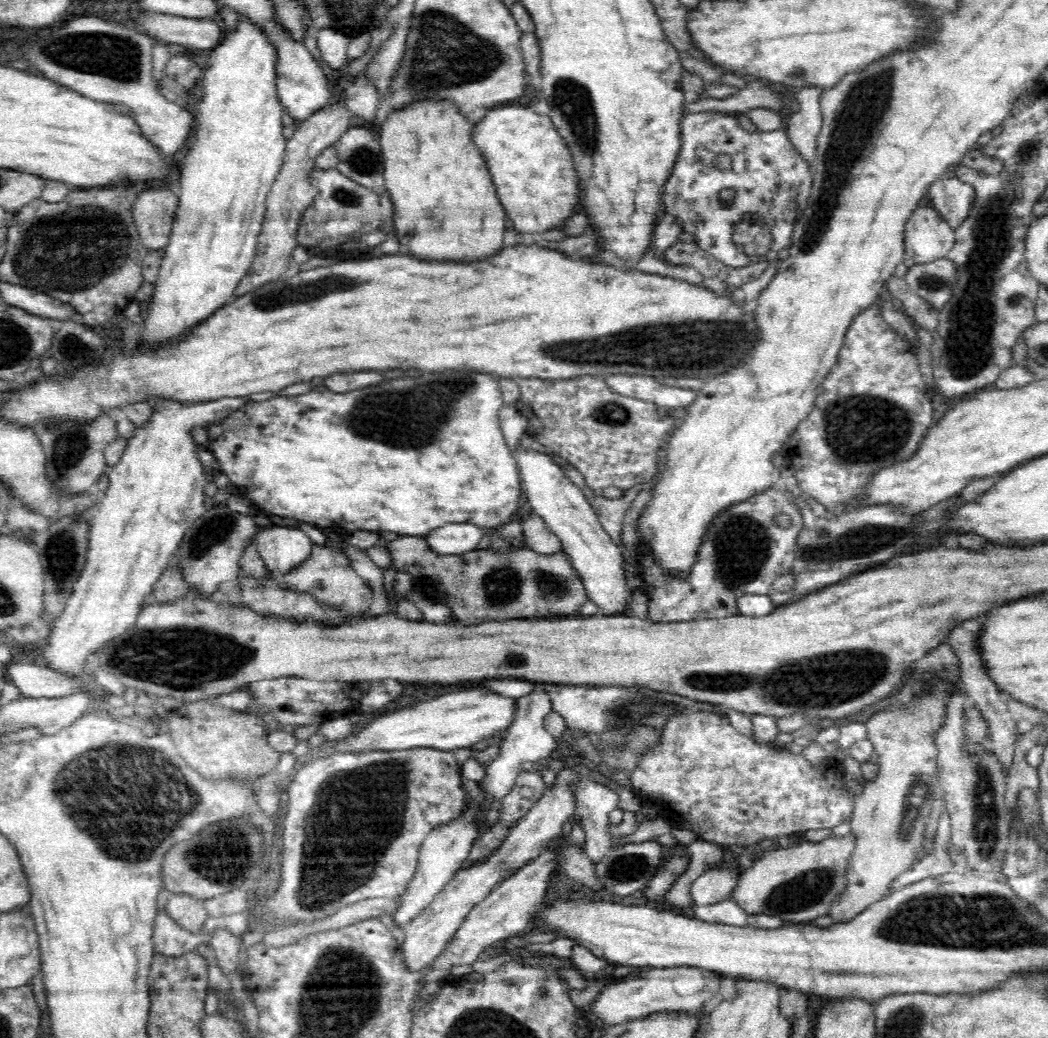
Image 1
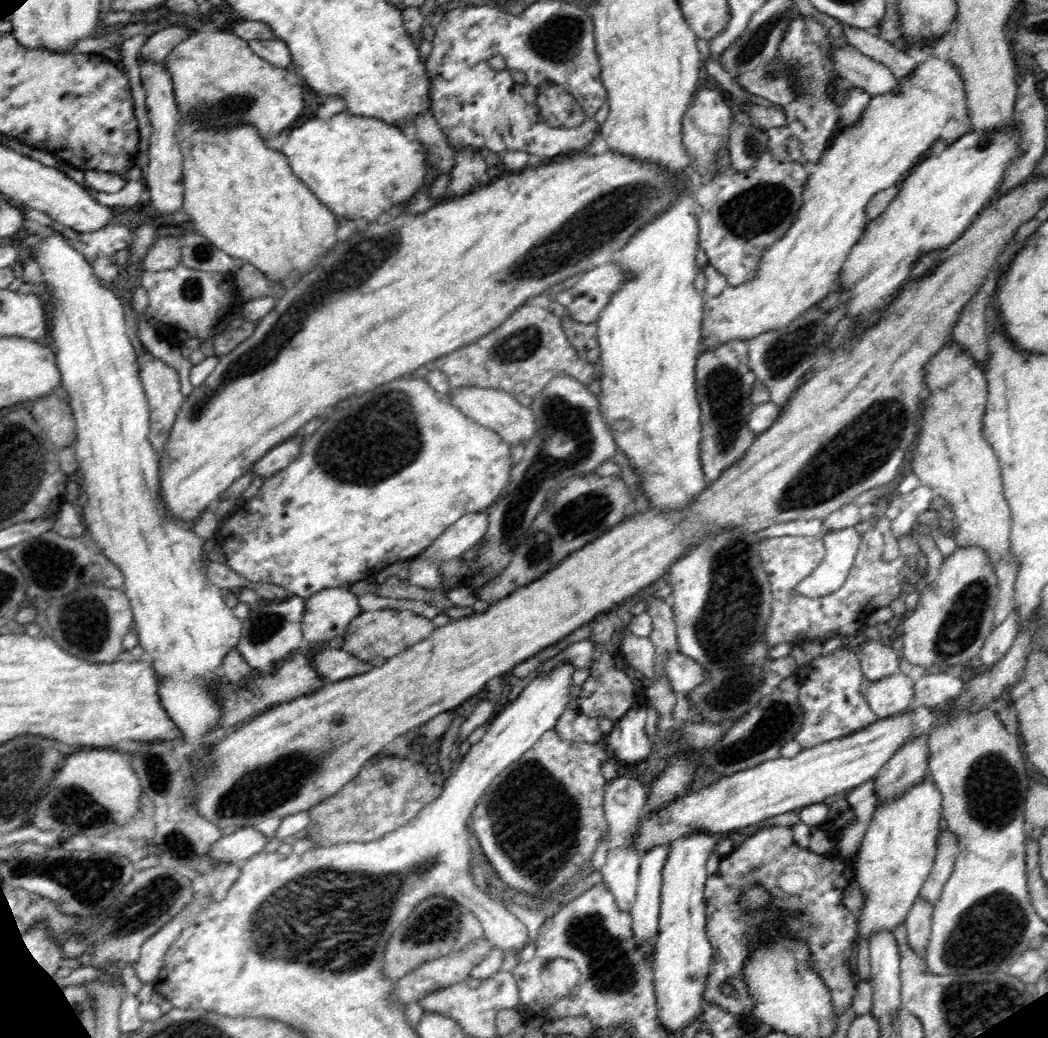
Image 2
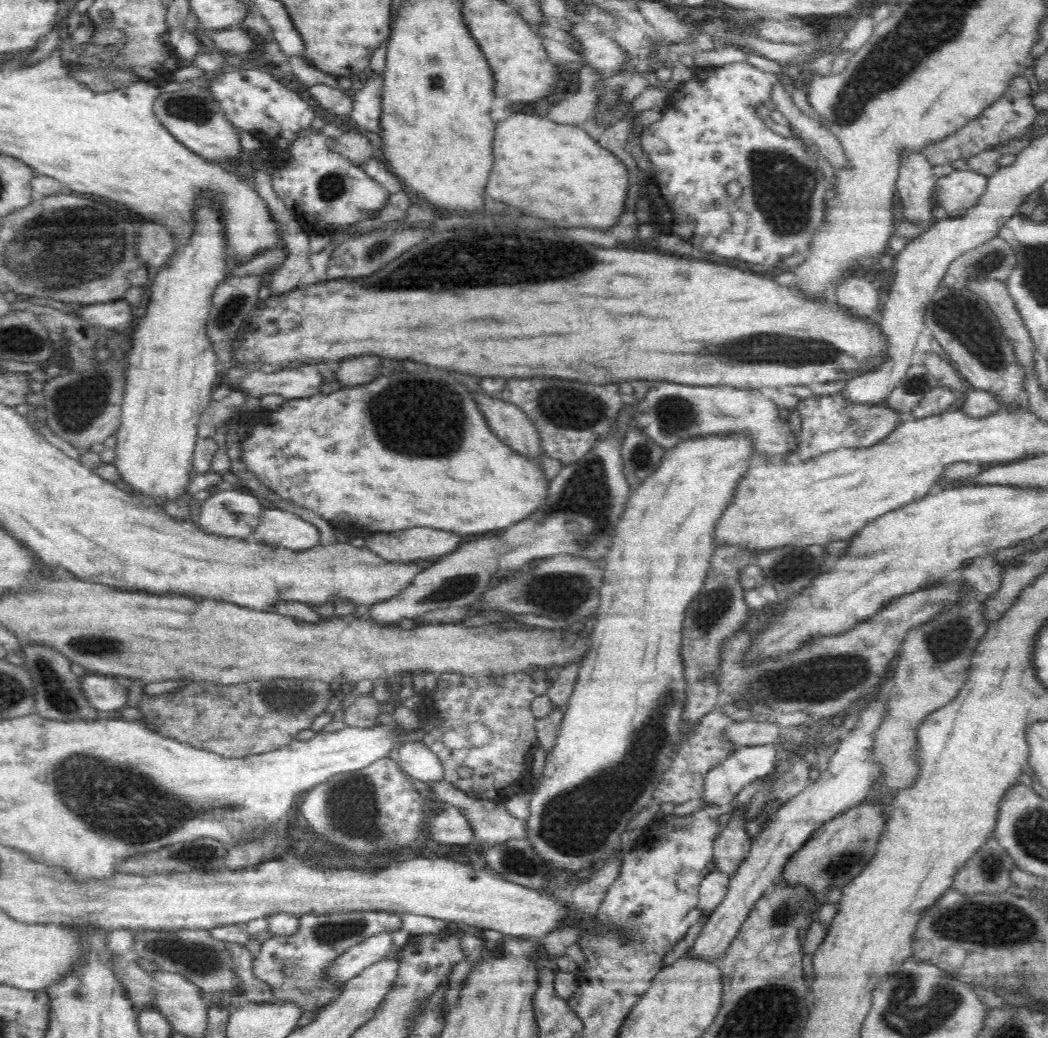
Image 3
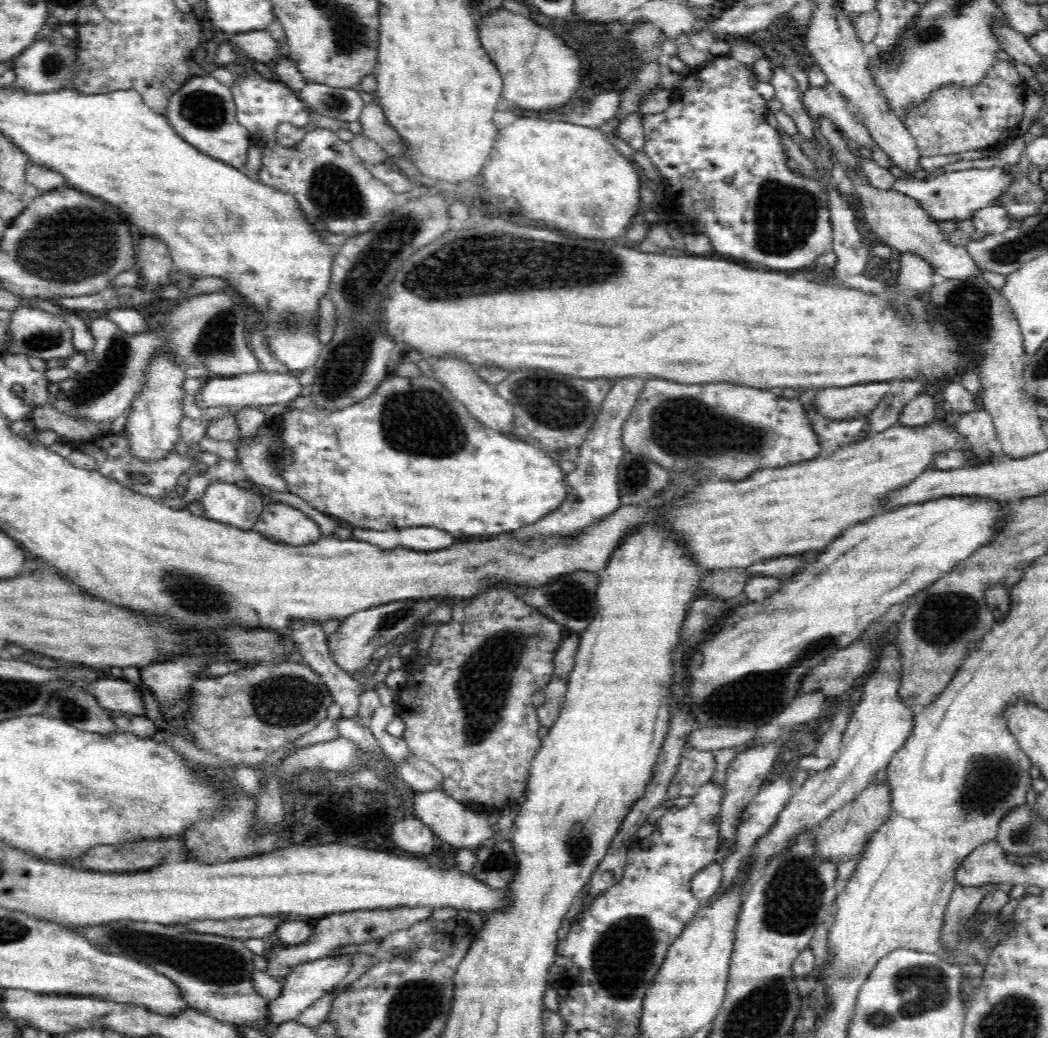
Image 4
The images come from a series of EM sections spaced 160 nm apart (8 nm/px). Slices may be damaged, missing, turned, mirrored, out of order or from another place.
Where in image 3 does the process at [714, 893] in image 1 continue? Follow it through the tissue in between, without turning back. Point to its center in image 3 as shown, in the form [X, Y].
[733, 845]

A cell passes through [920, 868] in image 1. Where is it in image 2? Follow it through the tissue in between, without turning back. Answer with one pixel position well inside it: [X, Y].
[1000, 642]

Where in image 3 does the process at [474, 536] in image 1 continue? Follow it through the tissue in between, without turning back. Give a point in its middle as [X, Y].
[416, 543]

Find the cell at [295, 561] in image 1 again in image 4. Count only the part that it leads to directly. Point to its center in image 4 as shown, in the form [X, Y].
[280, 523]

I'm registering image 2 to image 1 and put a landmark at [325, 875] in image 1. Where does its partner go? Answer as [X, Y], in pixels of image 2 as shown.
[538, 878]

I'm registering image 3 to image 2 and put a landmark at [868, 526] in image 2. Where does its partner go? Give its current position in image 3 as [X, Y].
[791, 749]

